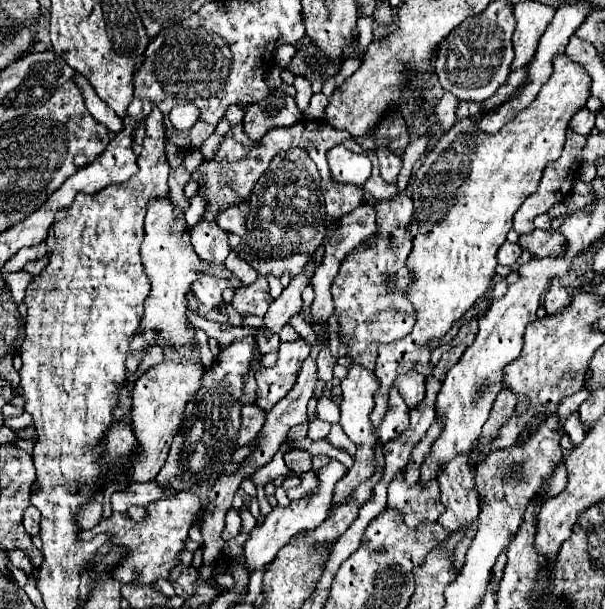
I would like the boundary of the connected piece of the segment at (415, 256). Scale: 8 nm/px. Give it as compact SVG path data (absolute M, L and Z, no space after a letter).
M560 55L560 59L556 59L556 71L552 73L552 79L548 79L536 99L524 111L520 111L516 119L506 123L498 133L484 135L476 131L476 127L472 127L472 119L466 117L460 119L426 155L424 165L416 171L412 181L414 215L408 227L414 247L406 261L412 281L406 289L406 299L414 305L416 323L404 339L394 343L378 343L380 355L376 361L376 375L380 375L380 391L376 393L376 419L384 419L386 397L398 375L414 369L420 371L424 377L432 375L432 339L444 337L454 327L454 323L460 321L464 313L472 309L474 303L490 289L492 279L496 275L496 251L506 241L506 233L512 229L512 215L520 209L528 195L536 193L546 163L560 157L570 117L586 105L588 97L588 73L580 63L574 63L572 59L566 59L566 55Z

